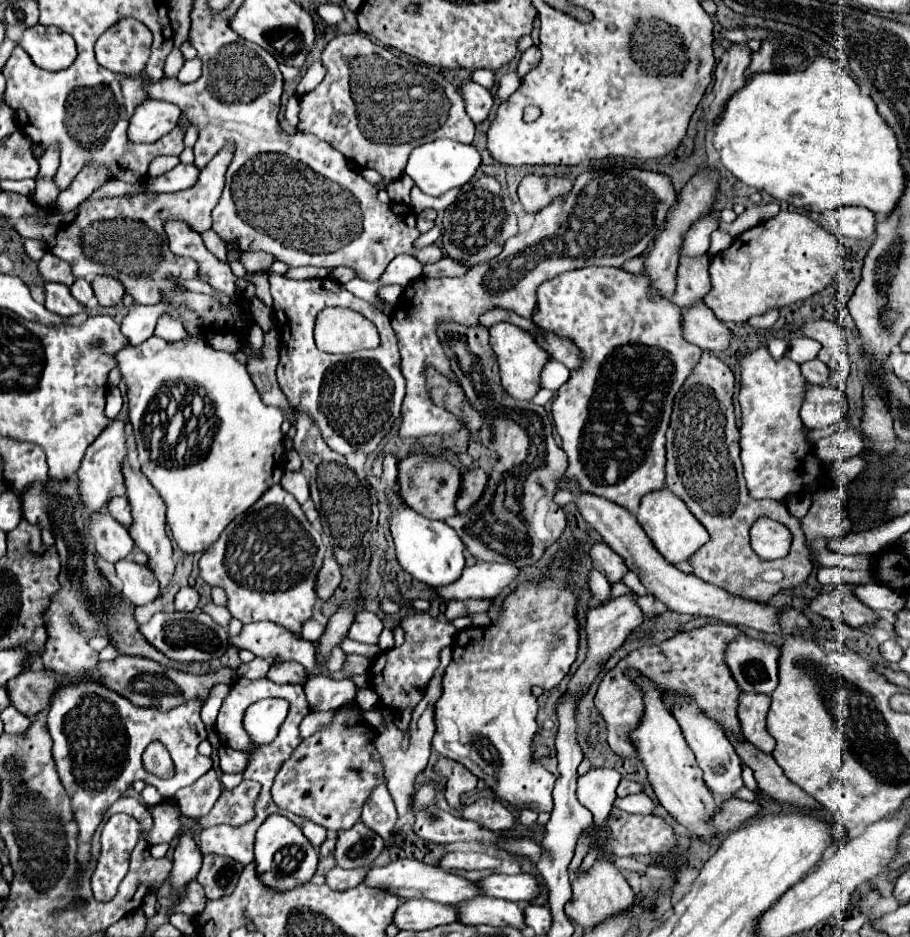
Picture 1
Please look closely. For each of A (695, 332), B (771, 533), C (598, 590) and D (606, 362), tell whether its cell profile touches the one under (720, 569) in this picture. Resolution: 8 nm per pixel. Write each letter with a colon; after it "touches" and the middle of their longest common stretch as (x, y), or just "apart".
A: touches (711, 352)
B: touches (777, 522)
C: apart
D: touches (670, 417)

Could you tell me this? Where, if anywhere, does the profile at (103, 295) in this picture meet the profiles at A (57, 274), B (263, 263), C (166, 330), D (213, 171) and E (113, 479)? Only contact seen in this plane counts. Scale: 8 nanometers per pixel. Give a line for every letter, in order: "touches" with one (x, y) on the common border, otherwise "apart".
A: apart
B: apart
C: apart
D: touches (114, 278)
E: apart

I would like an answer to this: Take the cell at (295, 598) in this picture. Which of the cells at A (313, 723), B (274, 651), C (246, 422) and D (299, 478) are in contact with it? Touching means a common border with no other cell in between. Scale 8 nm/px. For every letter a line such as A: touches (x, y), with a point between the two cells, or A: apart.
A: apart
B: touches (274, 622)
C: touches (240, 513)
D: touches (290, 494)

